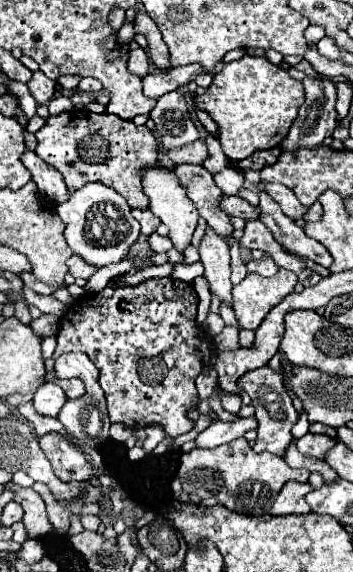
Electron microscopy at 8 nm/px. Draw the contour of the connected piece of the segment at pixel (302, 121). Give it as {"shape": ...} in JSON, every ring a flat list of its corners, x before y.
{"shape":[[328,76,302,80,306,100,298,110,298,116,282,140,284,150,294,150,294,146,320,146,324,138,332,136,336,122,336,82]]}

